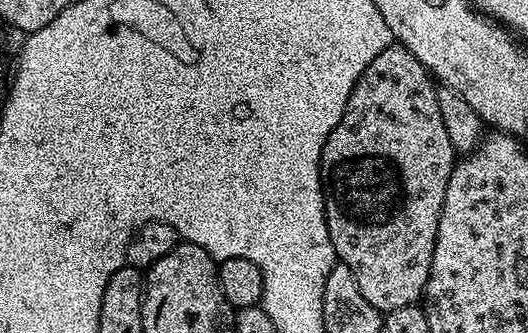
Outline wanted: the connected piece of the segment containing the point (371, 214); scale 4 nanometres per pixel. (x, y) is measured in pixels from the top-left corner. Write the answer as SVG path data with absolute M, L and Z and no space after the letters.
M392 46L381 50L369 66L361 74L361 78L353 86L353 94L349 94L349 102L345 106L345 114L341 114L341 122L329 134L325 142L325 150L321 154L319 173L323 179L323 195L327 202L327 225L329 238L333 238L333 246L338 263L349 266L353 270L353 278L357 278L357 286L361 294L365 294L369 306L373 306L381 313L392 312L401 306L419 304L421 297L427 291L427 279L433 262L433 250L437 238L437 226L441 218L441 206L445 202L445 190L449 186L449 176L453 174L457 163L457 153L453 142L449 142L449 130L445 130L445 122L441 118L441 106L437 102L437 84L427 67L409 50L402 46Z

